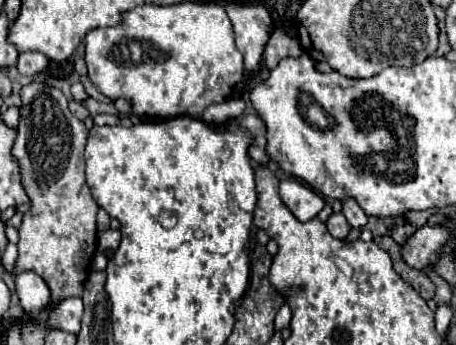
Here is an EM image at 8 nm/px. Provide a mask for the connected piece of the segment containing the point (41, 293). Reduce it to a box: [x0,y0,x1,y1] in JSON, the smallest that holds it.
[16,271,50,313]

